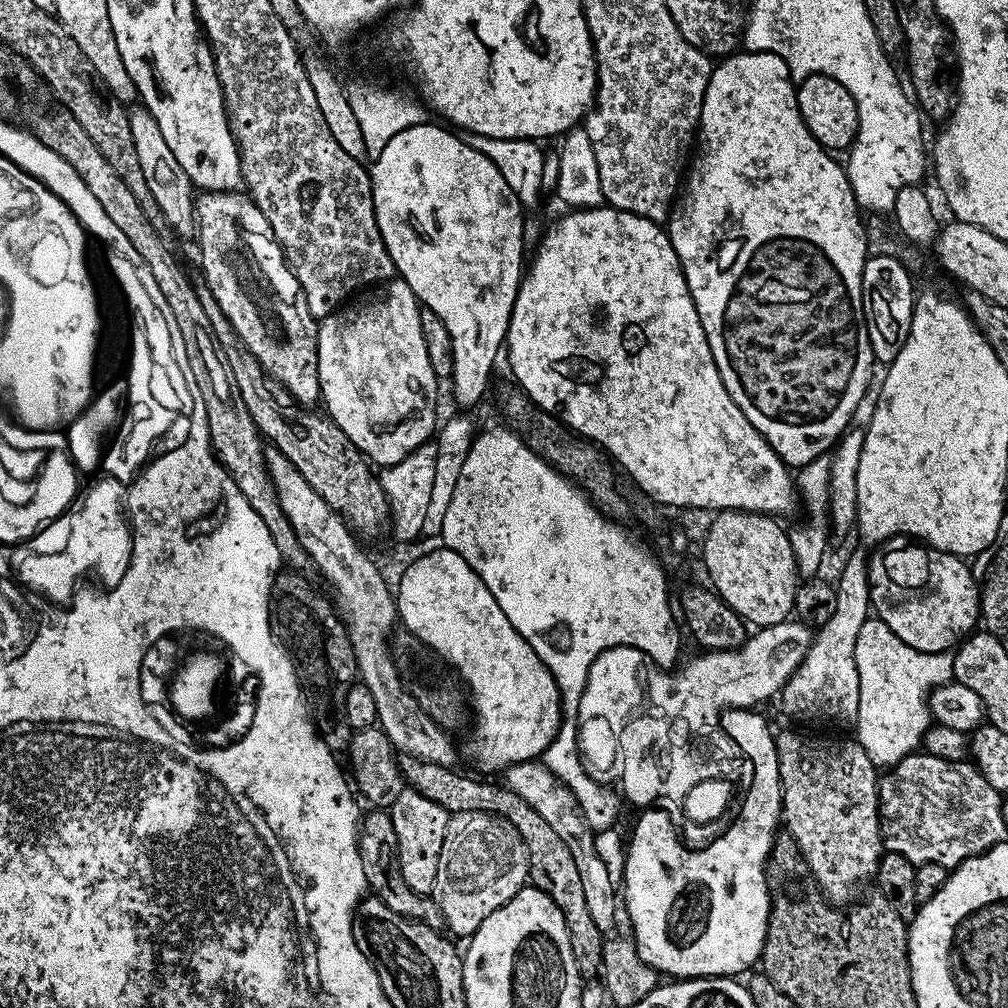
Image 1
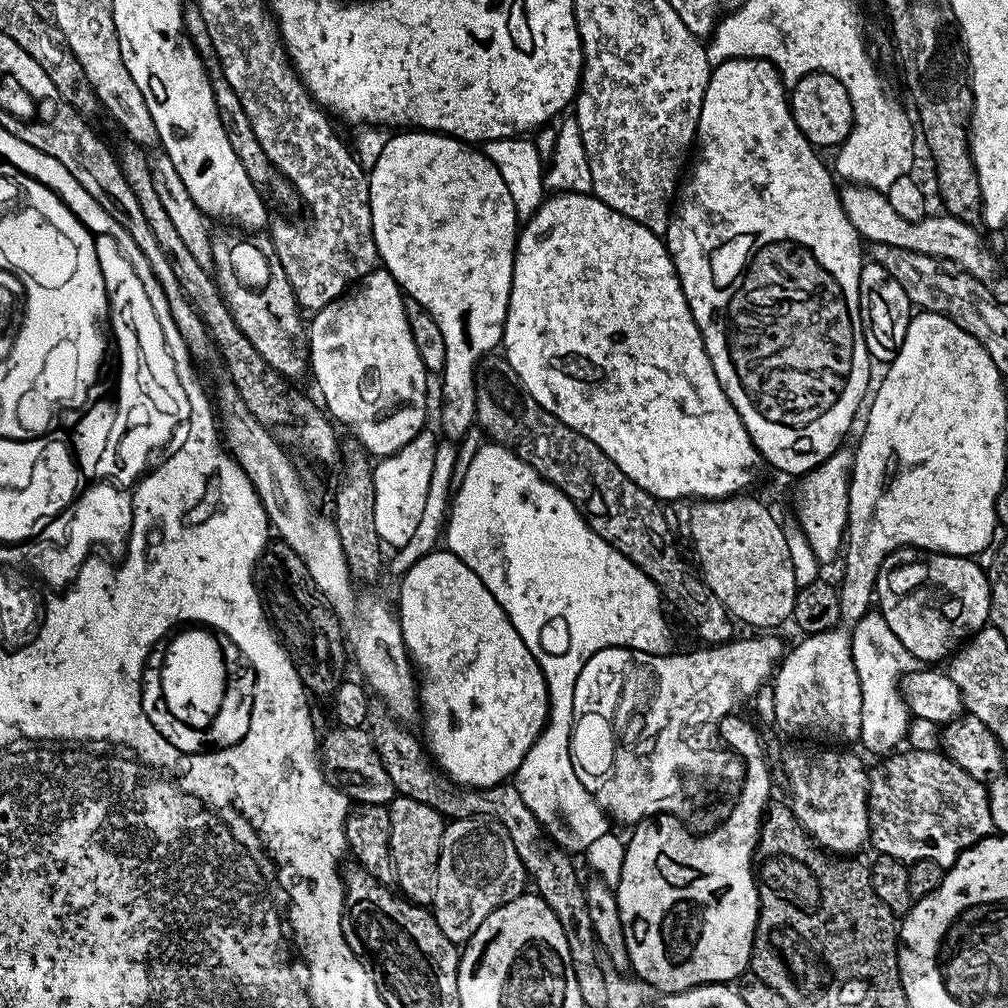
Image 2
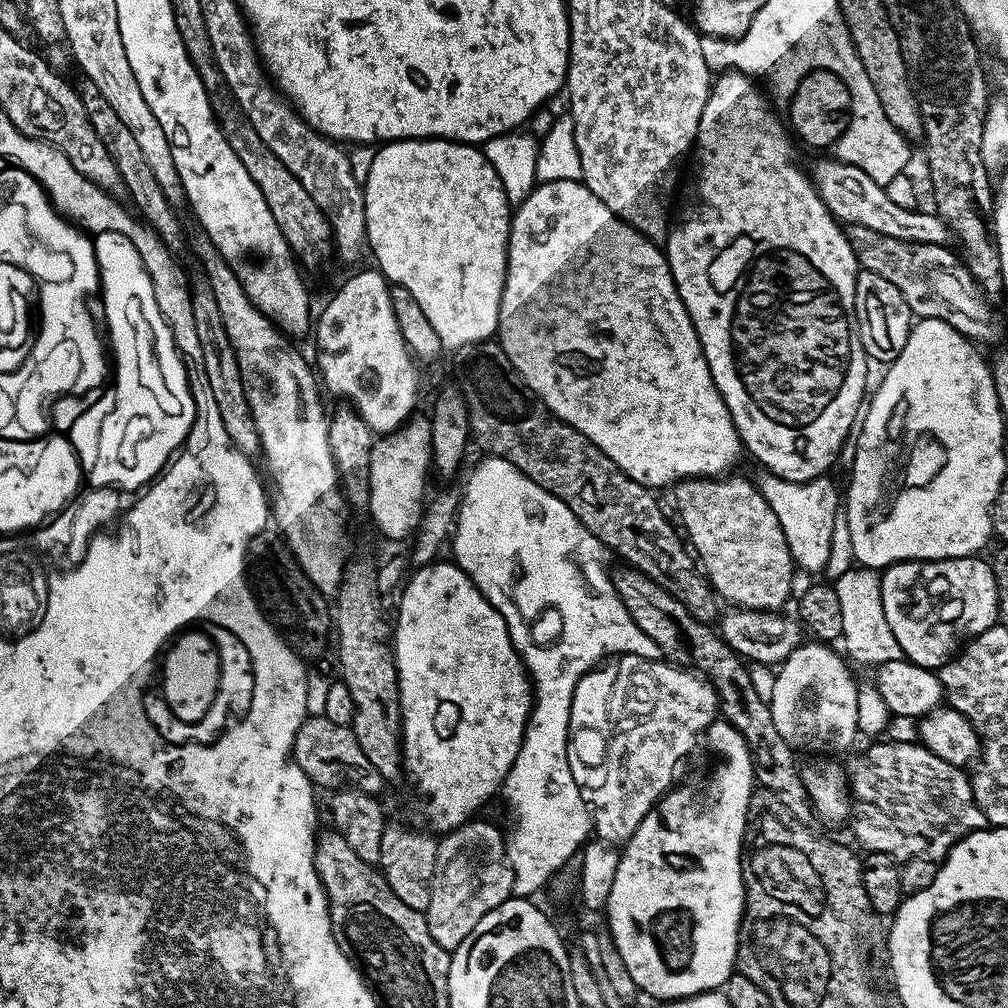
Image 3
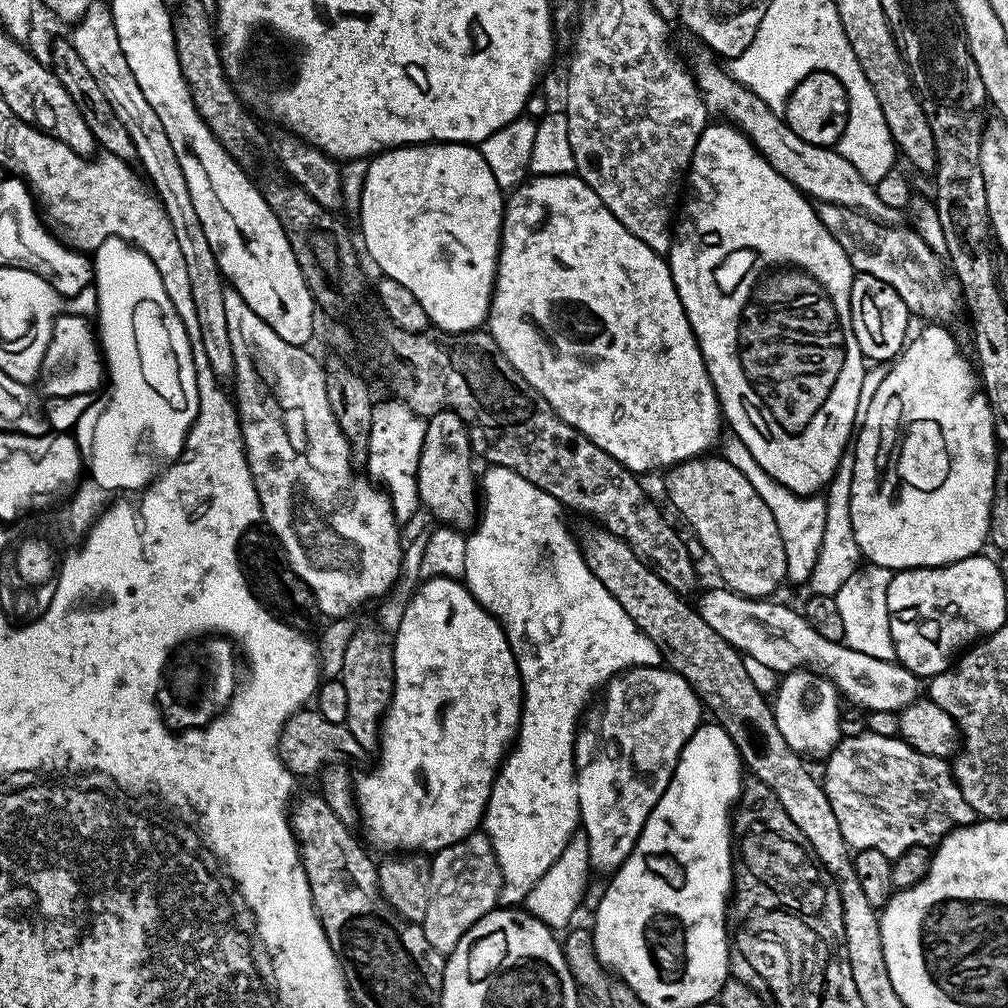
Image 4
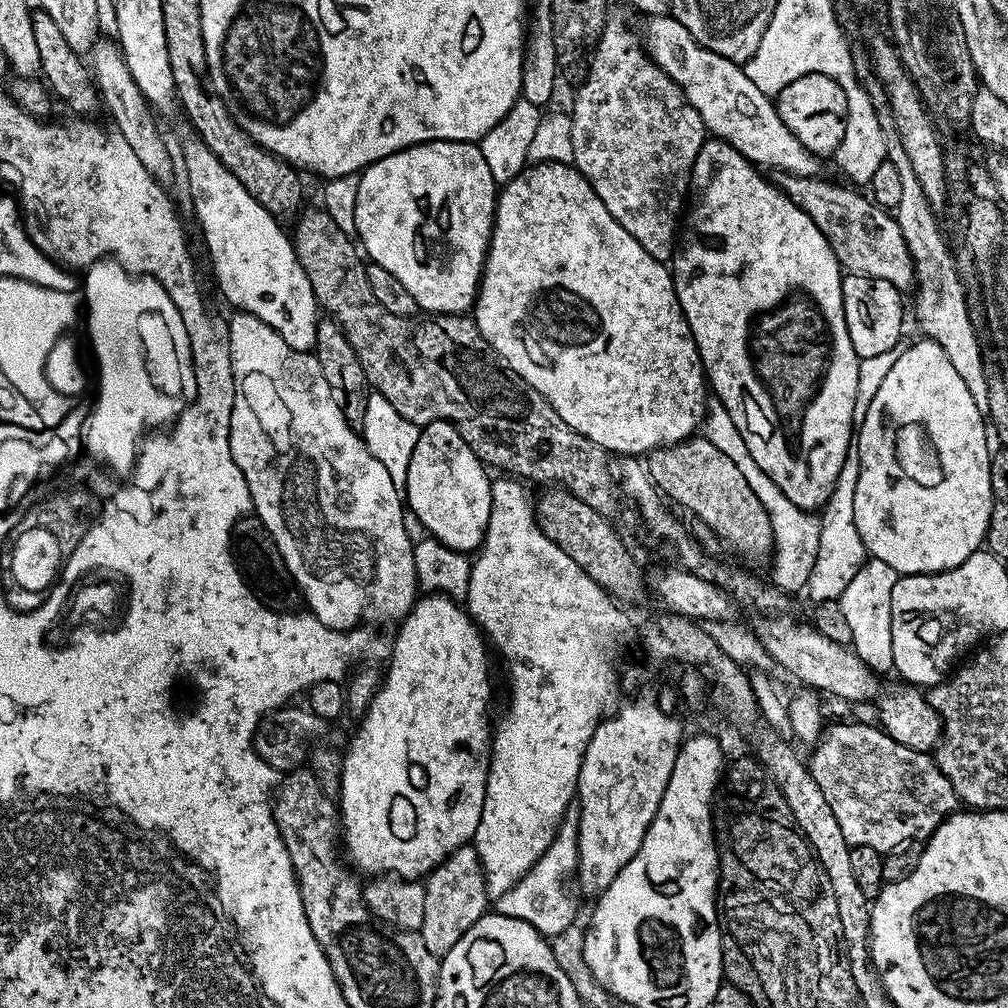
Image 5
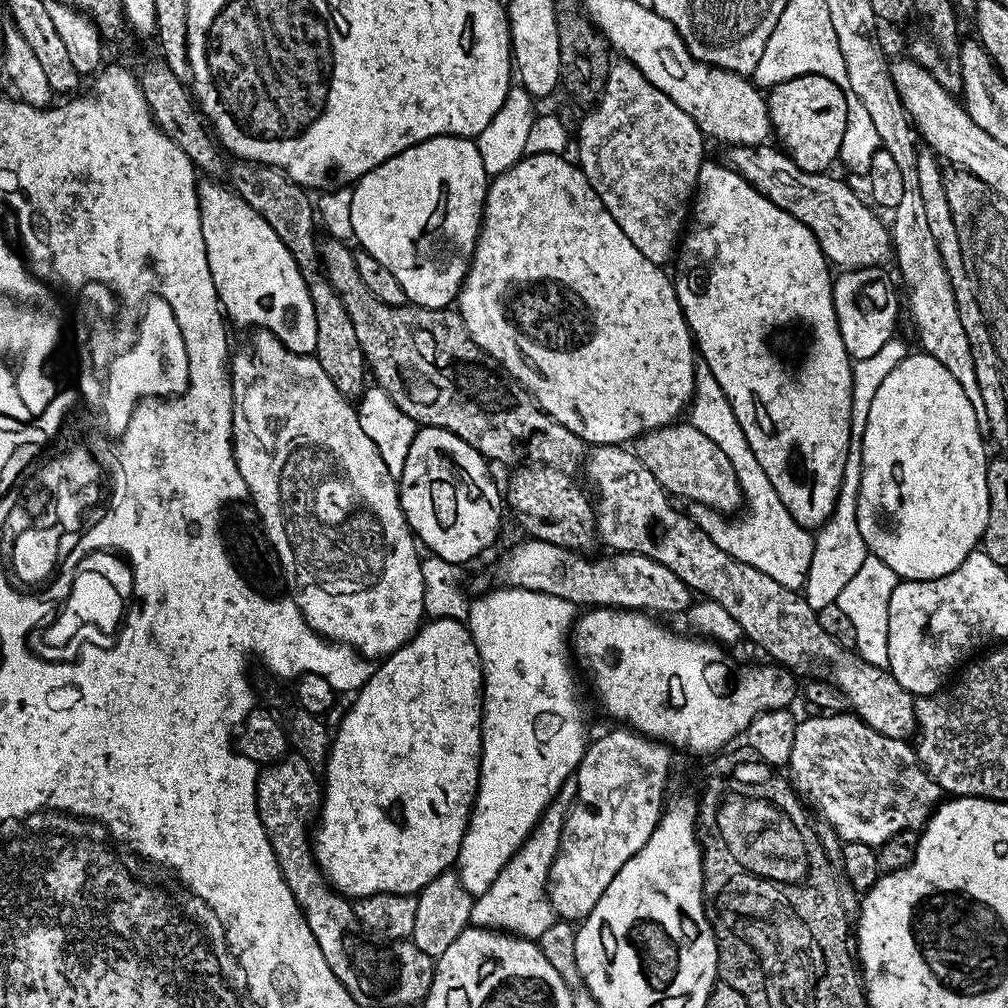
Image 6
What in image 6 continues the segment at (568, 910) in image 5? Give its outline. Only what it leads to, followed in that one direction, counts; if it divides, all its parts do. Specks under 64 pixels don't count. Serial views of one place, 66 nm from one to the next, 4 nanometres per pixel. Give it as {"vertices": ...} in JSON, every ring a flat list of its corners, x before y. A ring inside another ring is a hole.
{"vertices":[[575,779,567,780,560,787,560,793,548,803,548,808,526,838,526,842,512,855,510,862,502,866,490,888,473,899,471,923,475,927,539,941,540,936,546,934,552,924,557,923,555,907,548,901,548,875,560,849,564,820,575,803]]}

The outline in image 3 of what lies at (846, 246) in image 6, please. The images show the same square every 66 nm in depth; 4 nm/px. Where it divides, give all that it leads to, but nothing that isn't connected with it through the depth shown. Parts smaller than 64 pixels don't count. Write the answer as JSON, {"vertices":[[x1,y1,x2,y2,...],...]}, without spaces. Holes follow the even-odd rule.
{"vertices":[[857,224,847,225,846,231,857,265,863,271,878,274,886,278,886,282,898,286,913,317,946,322,969,340,981,345,999,338,1000,324,992,313,993,305,964,265,963,259,953,249,953,253,951,252,951,247,902,242,898,238,886,238,886,234,866,230,866,226]]}

